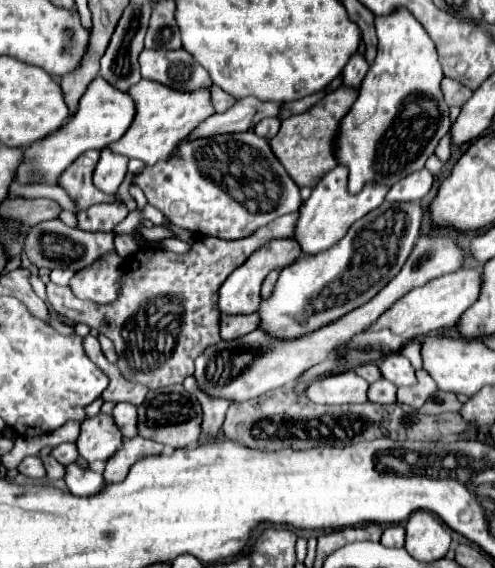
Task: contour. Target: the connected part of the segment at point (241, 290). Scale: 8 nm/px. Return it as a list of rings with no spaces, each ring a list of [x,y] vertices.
[[[294,237],[288,239],[274,239],[270,243],[266,243],[264,247],[260,247],[258,251],[254,251],[248,261],[244,265],[240,265],[226,281],[224,287],[220,289],[220,299],[218,299],[218,307],[224,315],[248,315],[258,311],[260,307],[260,287],[262,281],[266,279],[266,275],[270,271],[282,271],[284,267],[288,267],[290,263],[298,261],[302,255],[298,241]]]

